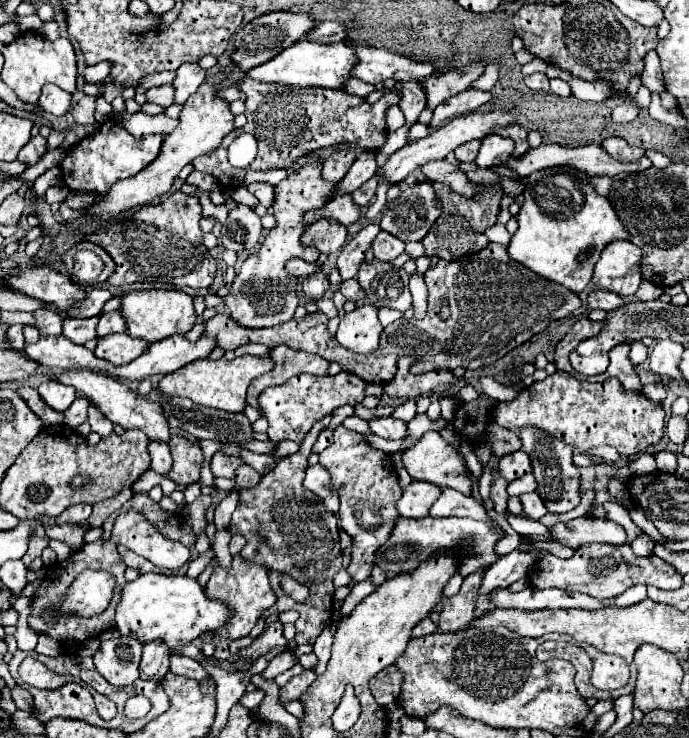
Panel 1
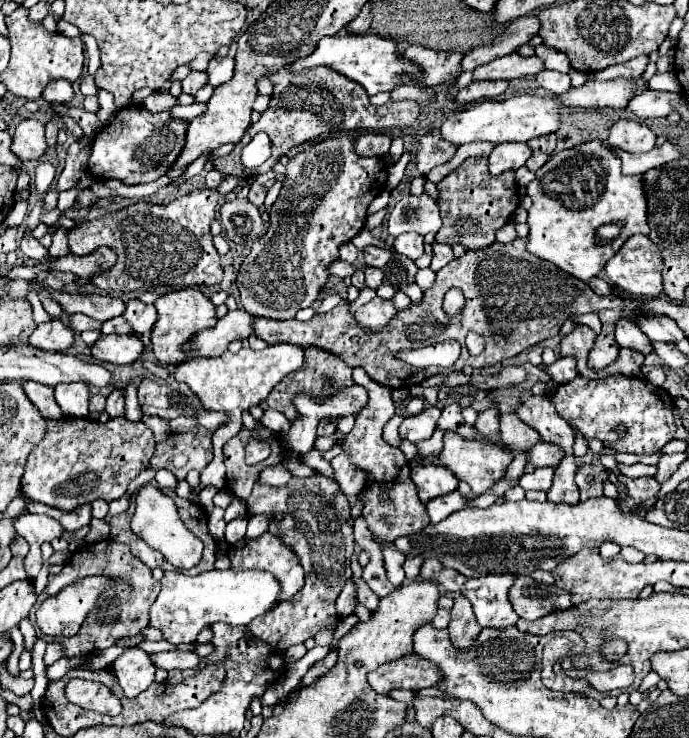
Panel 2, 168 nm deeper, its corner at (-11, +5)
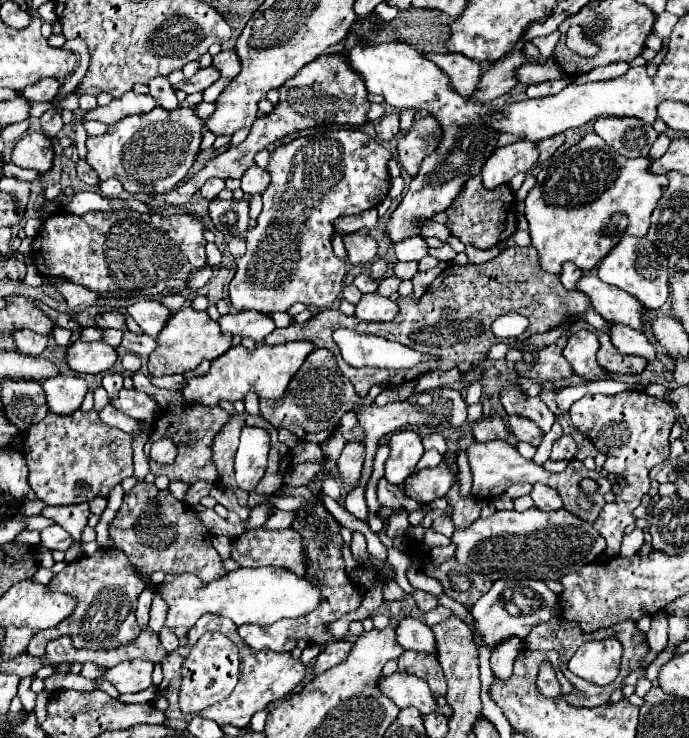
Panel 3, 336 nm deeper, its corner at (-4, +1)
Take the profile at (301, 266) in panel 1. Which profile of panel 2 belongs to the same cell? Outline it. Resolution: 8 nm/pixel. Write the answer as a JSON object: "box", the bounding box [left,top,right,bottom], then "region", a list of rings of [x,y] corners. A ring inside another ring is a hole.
{"box":[327,260,355,278],"region":[[[333,260],[327,270],[329,270],[329,276],[339,276],[339,278],[347,278],[355,272],[355,268],[349,262],[343,262],[343,260]]]}

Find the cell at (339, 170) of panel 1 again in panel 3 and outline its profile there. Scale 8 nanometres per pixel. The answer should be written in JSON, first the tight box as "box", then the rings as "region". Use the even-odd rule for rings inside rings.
{"box":[376,112,400,140],"region":[[[390,112],[390,114],[384,114],[378,122],[376,122],[376,136],[380,140],[392,140],[398,132],[400,132],[400,118],[398,114]]]}

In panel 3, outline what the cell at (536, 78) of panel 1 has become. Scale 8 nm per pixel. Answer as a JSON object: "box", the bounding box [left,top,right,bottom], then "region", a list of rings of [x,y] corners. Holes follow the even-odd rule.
{"box":[526,80,570,98],"region":[[[554,80],[554,82],[542,82],[542,84],[532,84],[528,86],[526,94],[528,98],[544,98],[544,96],[554,96],[558,94],[570,80]]]}

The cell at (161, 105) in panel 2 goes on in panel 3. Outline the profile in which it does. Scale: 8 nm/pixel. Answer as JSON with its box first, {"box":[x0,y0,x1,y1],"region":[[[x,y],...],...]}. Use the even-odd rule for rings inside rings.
{"box":[148,76,178,110],"region":[[[164,76],[152,78],[152,80],[148,82],[148,88],[150,88],[150,96],[154,96],[154,98],[160,102],[162,108],[174,110],[174,108],[178,106],[178,98],[176,98],[176,94],[174,94],[168,78],[164,78]]]}

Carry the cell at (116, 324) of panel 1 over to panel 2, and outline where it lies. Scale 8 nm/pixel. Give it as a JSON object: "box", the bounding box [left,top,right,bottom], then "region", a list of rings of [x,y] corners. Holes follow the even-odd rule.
{"box":[123,300,157,334],"region":[[[129,300],[127,308],[123,312],[123,318],[133,328],[135,334],[145,334],[153,328],[153,324],[157,320],[157,312],[149,304],[143,304],[139,300]]]}

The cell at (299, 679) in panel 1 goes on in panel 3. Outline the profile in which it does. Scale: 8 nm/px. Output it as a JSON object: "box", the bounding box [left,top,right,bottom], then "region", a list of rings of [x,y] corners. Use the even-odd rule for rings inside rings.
{"box":[314,640,352,674],"region":[[[332,640],[332,642],[328,642],[328,644],[322,648],[320,656],[316,658],[314,672],[316,672],[316,674],[322,674],[322,672],[330,670],[332,666],[344,662],[344,660],[348,658],[350,650],[352,650],[352,642],[348,642],[348,640]]]}

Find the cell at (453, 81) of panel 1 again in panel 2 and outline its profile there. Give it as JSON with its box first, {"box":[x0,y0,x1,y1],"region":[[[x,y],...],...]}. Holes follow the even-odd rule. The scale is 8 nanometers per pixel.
{"box":[473,54,543,80],"region":[[[509,54],[475,68],[473,80],[513,80],[527,74],[537,74],[543,68],[543,60],[539,60],[537,56],[523,58],[519,54]]]}

